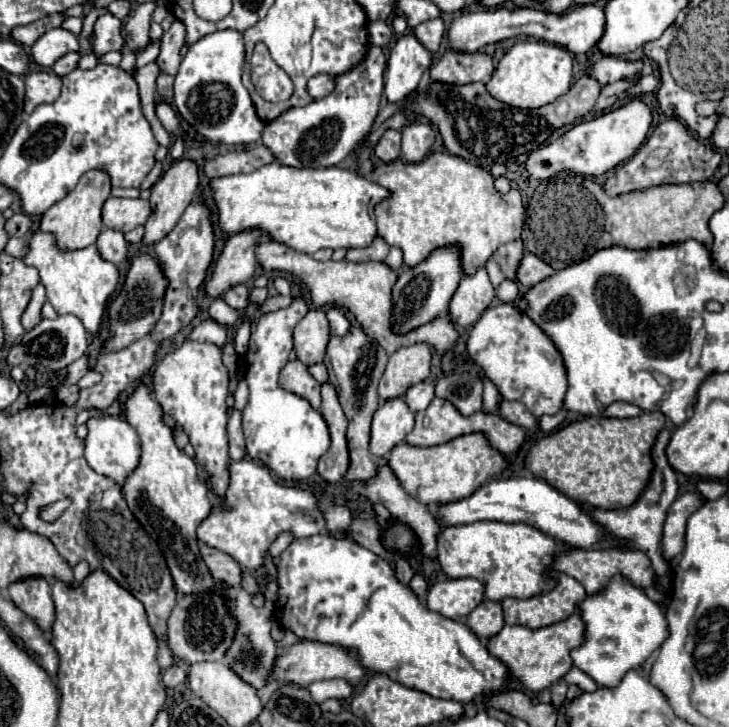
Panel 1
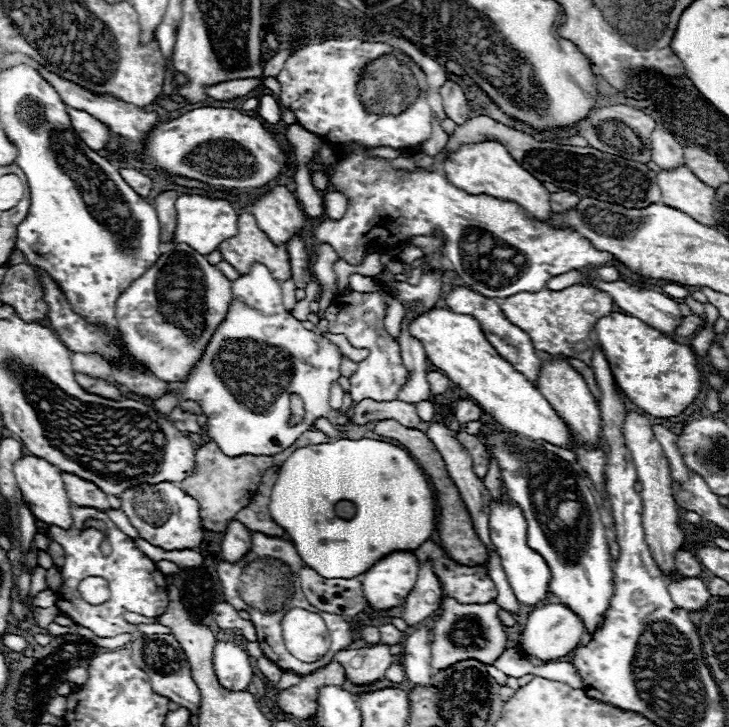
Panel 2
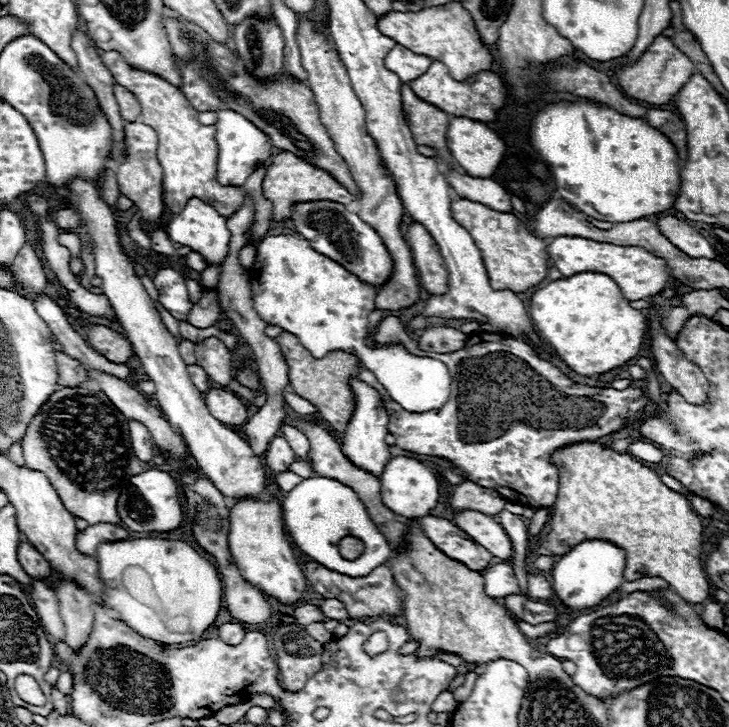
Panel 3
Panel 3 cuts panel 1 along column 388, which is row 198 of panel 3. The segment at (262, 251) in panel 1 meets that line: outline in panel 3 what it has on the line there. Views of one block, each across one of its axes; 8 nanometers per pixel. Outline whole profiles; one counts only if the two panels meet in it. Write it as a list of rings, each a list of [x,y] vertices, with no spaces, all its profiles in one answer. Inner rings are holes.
[[[282,150],[280,154],[270,158],[262,188],[264,188],[264,196],[274,204],[274,220],[288,218],[292,202],[334,200],[334,202],[340,202],[340,204],[350,204],[354,200],[354,196],[340,182],[336,182],[336,178],[332,174],[328,174],[322,168],[312,166],[310,162],[298,158],[296,154],[288,152],[288,150]]]

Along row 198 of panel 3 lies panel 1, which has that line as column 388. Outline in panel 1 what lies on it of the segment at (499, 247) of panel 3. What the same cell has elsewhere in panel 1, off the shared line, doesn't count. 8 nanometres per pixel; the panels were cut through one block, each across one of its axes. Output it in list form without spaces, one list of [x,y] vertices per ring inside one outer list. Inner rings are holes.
[[[480,432],[458,436],[446,444],[430,446],[430,448],[402,444],[402,446],[396,446],[386,460],[388,460],[388,468],[394,472],[402,488],[414,500],[428,506],[442,506],[448,502],[468,498],[490,476],[500,474],[506,468],[506,460],[500,456],[498,450],[490,448],[486,436]]]

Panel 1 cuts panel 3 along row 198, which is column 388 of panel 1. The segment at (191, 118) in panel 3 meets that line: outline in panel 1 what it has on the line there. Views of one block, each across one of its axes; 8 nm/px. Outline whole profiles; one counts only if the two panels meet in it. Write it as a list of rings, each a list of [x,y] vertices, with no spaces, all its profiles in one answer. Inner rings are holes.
[[[434,152],[418,164],[404,164],[402,160],[394,160],[390,164],[380,164],[378,168],[374,168],[372,180],[392,192],[390,200],[384,200],[376,206],[378,236],[382,236],[390,246],[398,246],[404,254],[404,264],[410,268],[424,262],[436,248],[456,246],[460,250],[464,276],[472,276],[478,268],[486,266],[486,262],[494,256],[498,246],[514,242],[522,234],[524,208],[520,192],[516,190],[516,200],[504,200],[502,194],[492,186],[492,174],[484,168],[466,162],[460,156],[452,156],[448,152]]]

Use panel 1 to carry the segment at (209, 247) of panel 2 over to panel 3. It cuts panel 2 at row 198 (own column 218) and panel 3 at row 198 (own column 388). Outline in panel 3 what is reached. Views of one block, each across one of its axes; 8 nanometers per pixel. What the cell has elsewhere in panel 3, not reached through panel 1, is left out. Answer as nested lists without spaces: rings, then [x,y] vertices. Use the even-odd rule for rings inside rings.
[[[196,198],[188,200],[188,204],[184,206],[184,210],[180,214],[176,214],[168,228],[166,228],[166,234],[170,236],[172,242],[180,244],[180,246],[188,246],[192,248],[194,252],[202,254],[204,260],[208,262],[208,266],[212,264],[218,264],[222,266],[222,262],[226,260],[228,256],[228,244],[230,244],[230,230],[226,226],[226,218],[222,218],[218,212],[212,212],[212,206],[208,204],[202,204],[202,202],[196,202]],[[196,214],[198,214],[198,222],[196,222]]]

